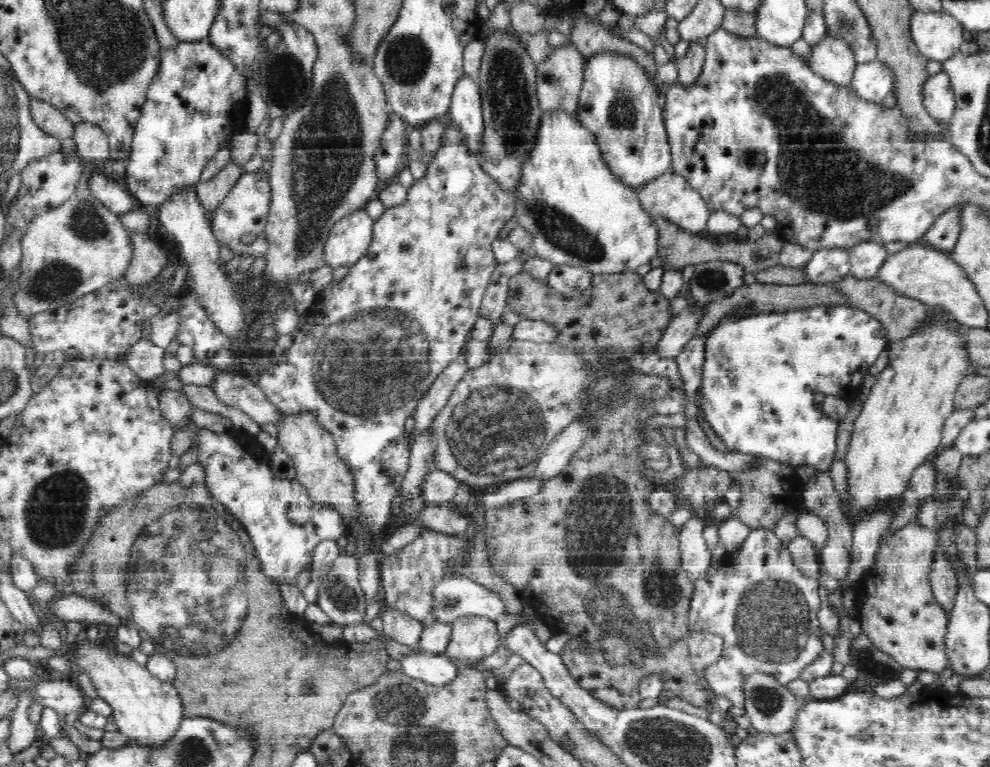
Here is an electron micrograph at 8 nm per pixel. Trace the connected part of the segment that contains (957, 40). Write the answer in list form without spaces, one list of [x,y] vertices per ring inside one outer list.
[[[913,10],[911,35],[918,50],[928,59],[945,61],[956,54],[962,43],[963,26],[944,12],[925,13]]]

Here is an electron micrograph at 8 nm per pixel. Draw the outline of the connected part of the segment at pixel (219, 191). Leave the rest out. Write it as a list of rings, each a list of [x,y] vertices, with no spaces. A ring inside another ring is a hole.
[[[230,161],[216,176],[196,186],[196,193],[200,203],[204,205],[204,213],[208,213],[222,202],[222,199],[234,188],[239,176],[243,173],[242,167]]]

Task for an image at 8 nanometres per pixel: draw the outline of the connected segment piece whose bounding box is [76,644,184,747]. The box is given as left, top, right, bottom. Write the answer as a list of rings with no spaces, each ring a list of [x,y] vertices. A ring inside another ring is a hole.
[[[86,644],[78,650],[76,662],[86,670],[98,688],[98,698],[104,699],[112,707],[114,724],[130,740],[140,745],[157,747],[169,741],[184,718],[182,701],[173,683],[165,683],[156,678],[145,666],[138,666],[131,658],[118,656],[108,646]]]

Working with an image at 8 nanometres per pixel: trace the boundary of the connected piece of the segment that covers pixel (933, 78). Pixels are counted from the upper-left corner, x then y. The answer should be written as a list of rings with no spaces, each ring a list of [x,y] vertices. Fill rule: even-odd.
[[[943,70],[930,75],[922,87],[922,100],[926,112],[940,125],[951,126],[955,108],[954,89],[950,75]]]

